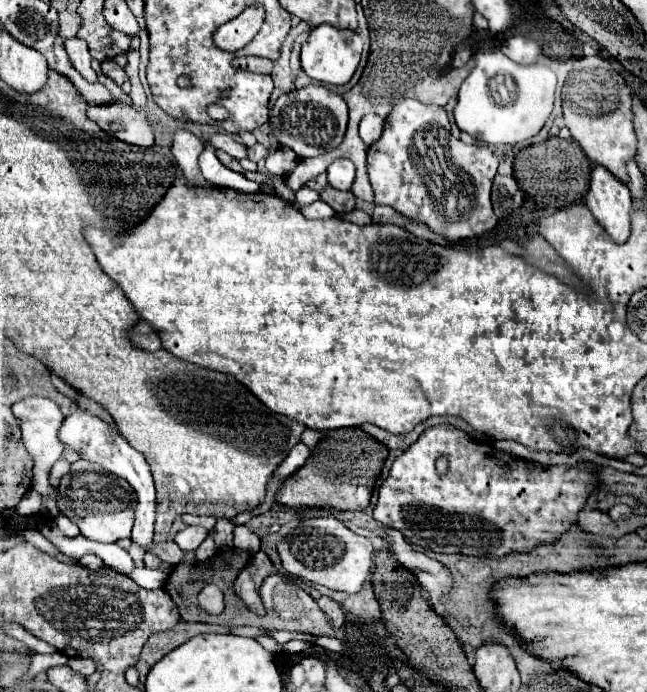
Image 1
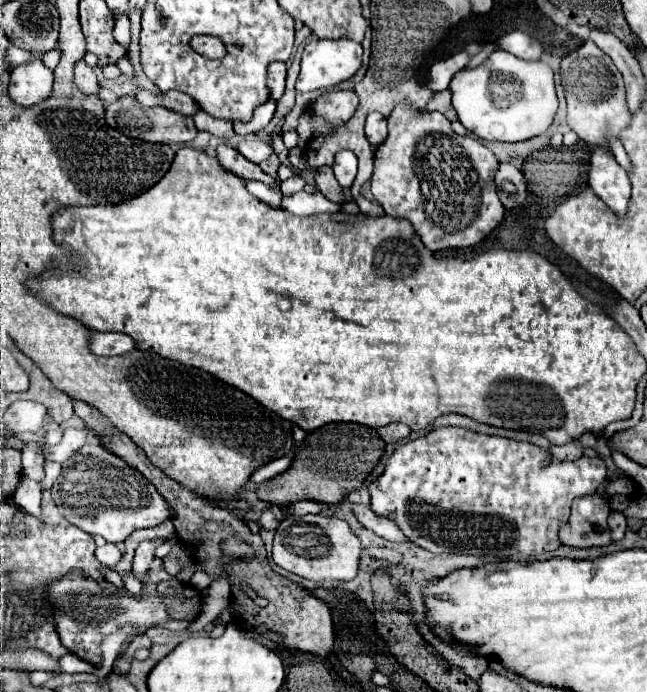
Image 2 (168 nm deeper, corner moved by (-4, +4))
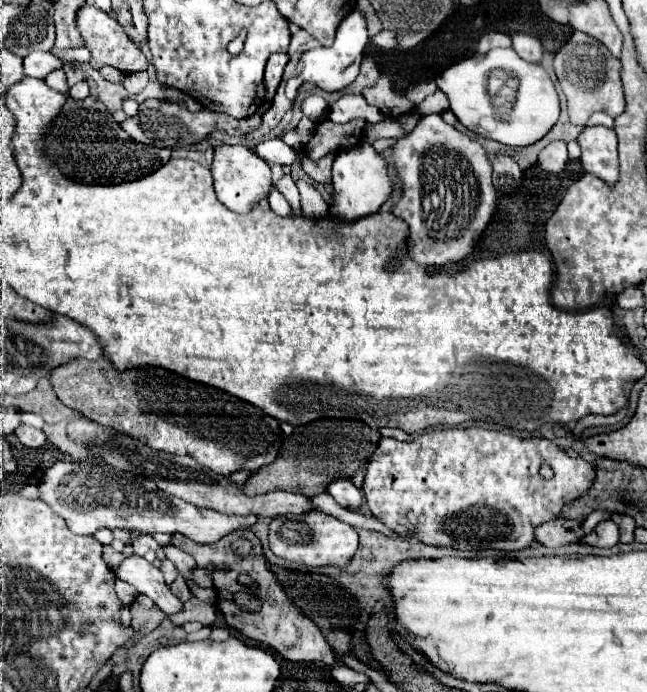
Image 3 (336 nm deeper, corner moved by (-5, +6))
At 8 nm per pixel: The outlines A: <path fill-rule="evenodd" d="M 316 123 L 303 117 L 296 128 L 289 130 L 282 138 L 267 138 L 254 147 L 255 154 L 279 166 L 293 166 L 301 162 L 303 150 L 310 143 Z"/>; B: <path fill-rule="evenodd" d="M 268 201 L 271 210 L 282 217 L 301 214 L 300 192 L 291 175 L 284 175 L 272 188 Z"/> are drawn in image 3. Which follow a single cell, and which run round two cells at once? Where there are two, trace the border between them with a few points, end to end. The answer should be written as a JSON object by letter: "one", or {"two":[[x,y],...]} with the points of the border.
{"A":{"two":[[282,138],[288,145],[302,151]]},"B":{"two":[[274,186],[286,200],[297,213]]}}

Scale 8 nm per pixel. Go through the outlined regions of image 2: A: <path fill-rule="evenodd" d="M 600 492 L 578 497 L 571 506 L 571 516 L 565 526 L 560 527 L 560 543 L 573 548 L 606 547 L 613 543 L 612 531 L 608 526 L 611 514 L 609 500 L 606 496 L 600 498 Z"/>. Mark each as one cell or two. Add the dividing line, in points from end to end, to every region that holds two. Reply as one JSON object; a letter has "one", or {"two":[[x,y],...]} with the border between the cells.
{"A":"one"}

